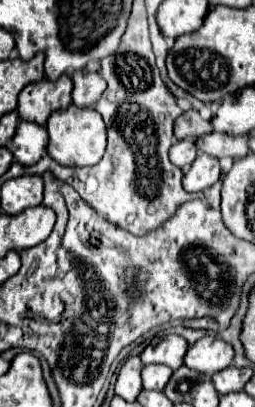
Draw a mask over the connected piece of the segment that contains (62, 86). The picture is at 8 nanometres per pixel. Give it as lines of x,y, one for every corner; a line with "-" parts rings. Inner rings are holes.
62,75
58,81
42,79
20,91
18,115
24,121
46,125
50,113
70,107
72,103
70,93
72,93
72,79
68,75

